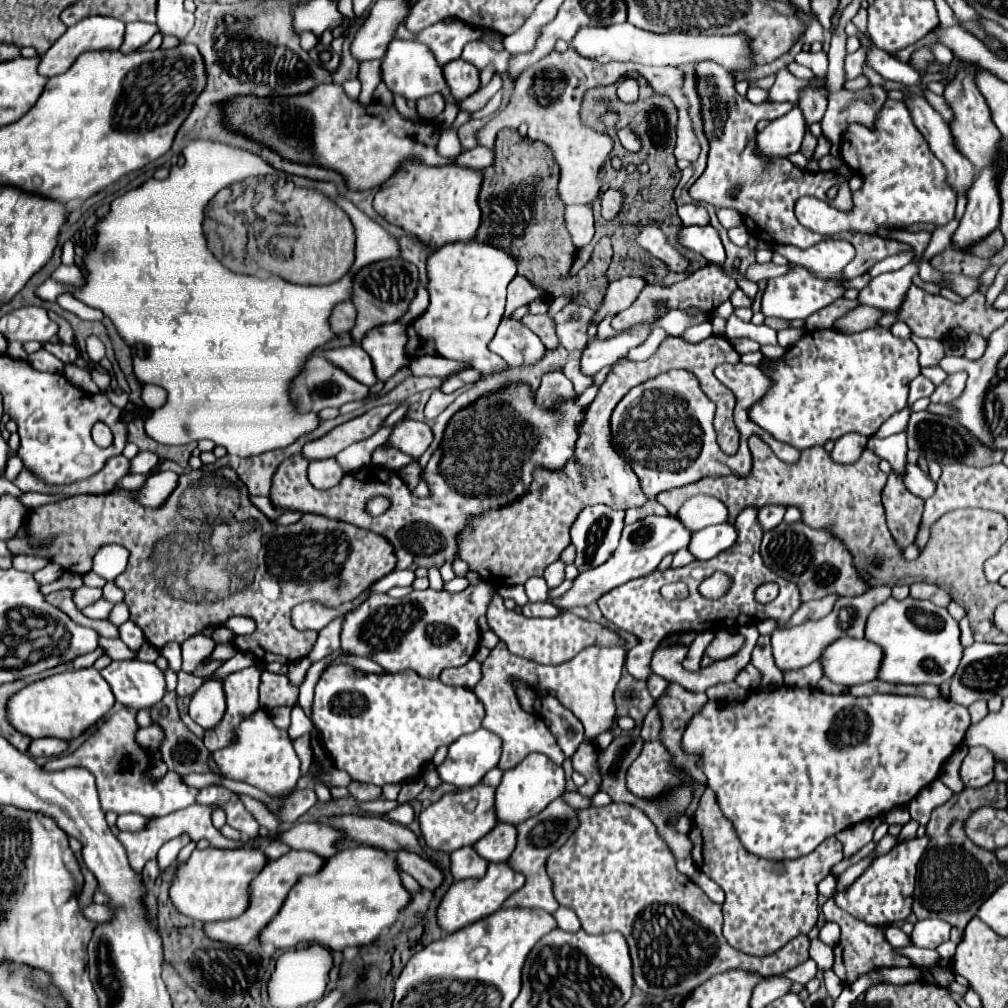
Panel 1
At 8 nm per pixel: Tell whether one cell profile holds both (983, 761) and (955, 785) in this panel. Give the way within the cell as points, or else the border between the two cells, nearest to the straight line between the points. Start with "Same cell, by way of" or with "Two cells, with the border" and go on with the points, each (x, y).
Two cells, with the border (964, 787), (963, 782), (961, 782), (960, 767), (963, 763), (963, 760), (965, 759), (965, 756), (967, 756), (968, 754), (968, 747)

